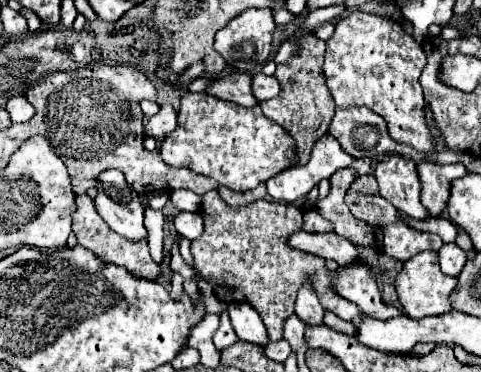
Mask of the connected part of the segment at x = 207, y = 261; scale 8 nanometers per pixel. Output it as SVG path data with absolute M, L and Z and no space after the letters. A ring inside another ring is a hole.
M213 190L201 196L199 214L203 216L205 230L191 242L195 268L201 276L209 278L219 300L237 300L253 306L267 328L269 342L279 342L283 338L283 324L293 314L297 290L305 282L313 284L325 310L349 322L361 318L361 312L353 302L339 298L333 292L331 274L325 272L325 260L297 252L285 244L285 236L301 230L303 212L297 206L257 200L243 208L231 208Z

